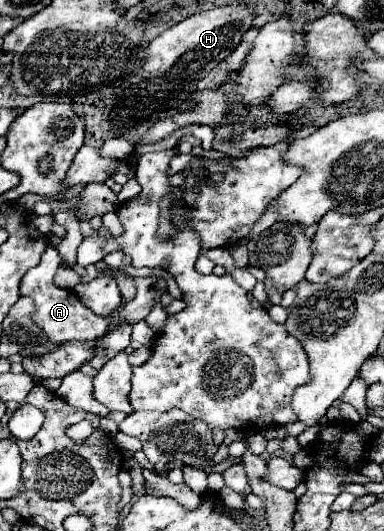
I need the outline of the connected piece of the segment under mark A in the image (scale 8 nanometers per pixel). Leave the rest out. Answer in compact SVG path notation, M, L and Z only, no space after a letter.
M31 268L21 280L21 294L33 298L35 302L33 320L37 322L37 326L45 330L51 342L63 344L69 340L95 340L101 338L103 332L107 330L107 316L97 316L93 310L85 308L73 292L55 286L53 274L45 274L43 270Z

